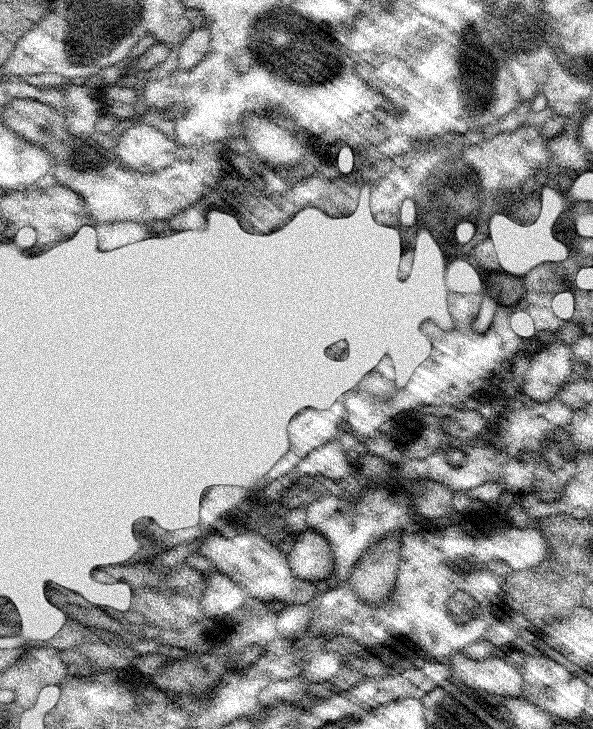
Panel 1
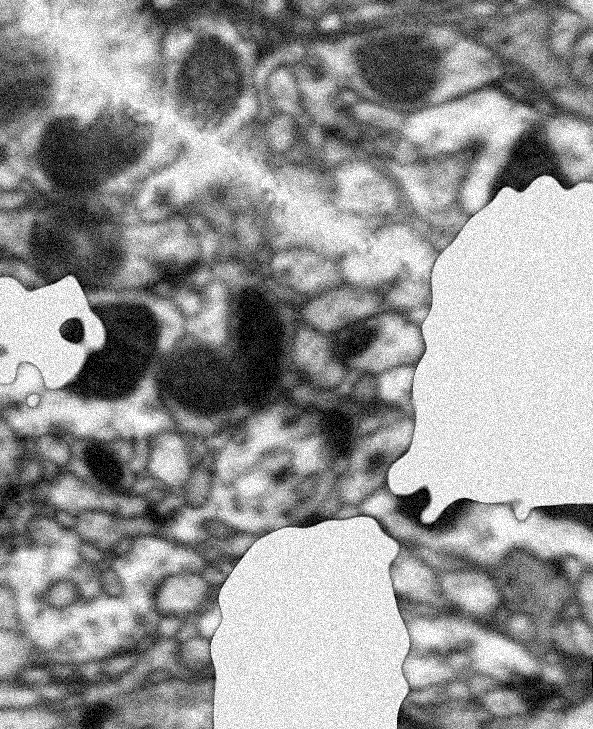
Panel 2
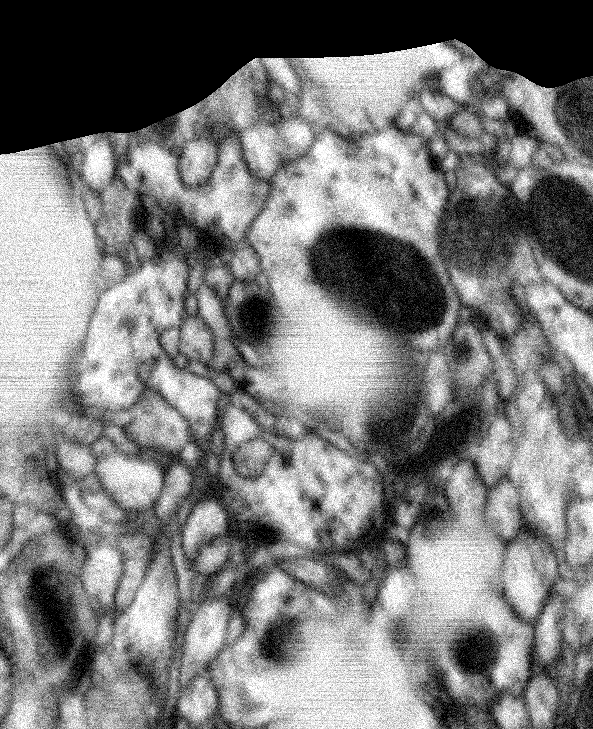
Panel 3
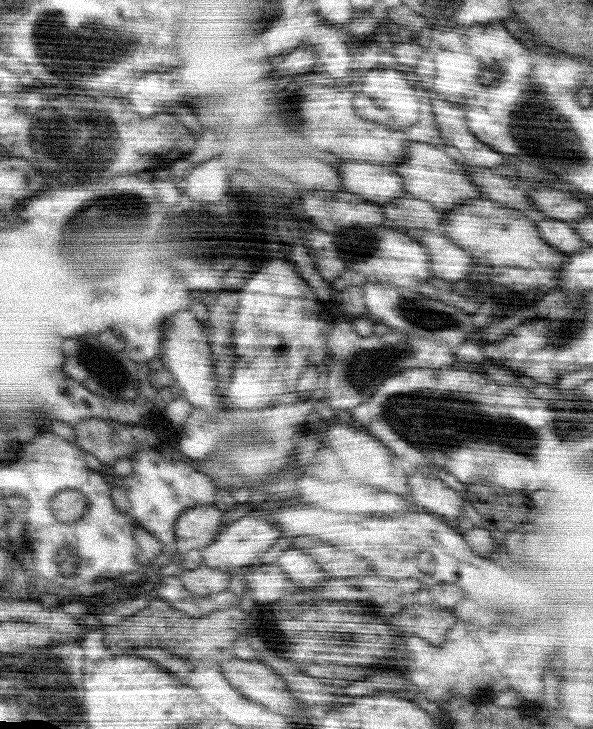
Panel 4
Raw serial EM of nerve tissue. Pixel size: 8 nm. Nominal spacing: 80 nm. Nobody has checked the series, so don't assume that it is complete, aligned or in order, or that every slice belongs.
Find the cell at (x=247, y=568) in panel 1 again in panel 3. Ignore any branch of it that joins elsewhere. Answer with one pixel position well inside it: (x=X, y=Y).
(x=137, y=486)

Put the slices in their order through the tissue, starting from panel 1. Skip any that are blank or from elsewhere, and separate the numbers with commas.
1, 4, 2, 3

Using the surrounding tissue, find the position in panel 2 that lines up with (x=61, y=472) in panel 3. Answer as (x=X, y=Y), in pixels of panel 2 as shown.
(x=196, y=668)

